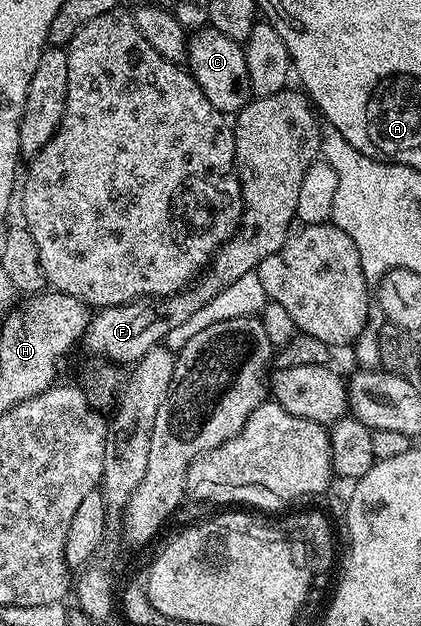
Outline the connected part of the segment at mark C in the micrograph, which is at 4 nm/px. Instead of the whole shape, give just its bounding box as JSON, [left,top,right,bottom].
[186,29,253,116]

